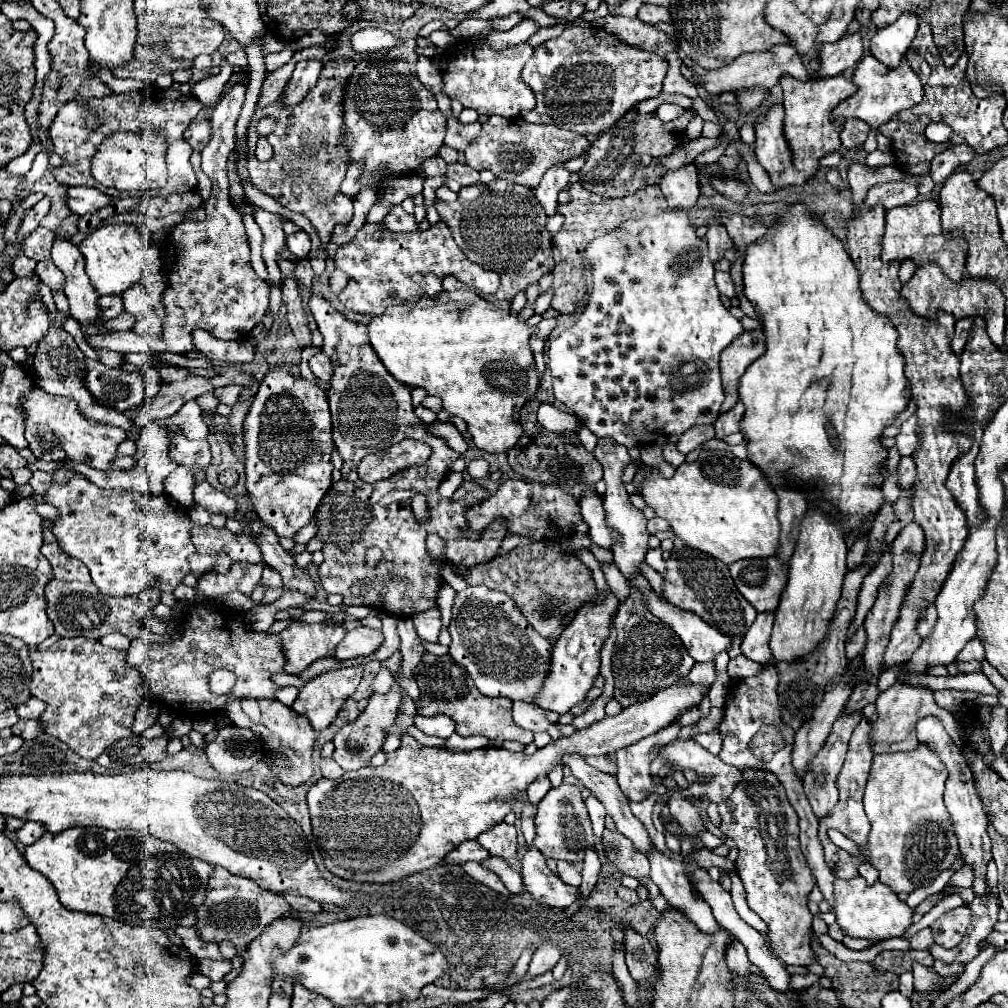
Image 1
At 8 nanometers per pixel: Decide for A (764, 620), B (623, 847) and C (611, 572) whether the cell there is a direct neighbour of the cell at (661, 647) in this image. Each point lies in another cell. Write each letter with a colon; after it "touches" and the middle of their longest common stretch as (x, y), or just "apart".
A: apart
B: apart
C: touches (628, 594)

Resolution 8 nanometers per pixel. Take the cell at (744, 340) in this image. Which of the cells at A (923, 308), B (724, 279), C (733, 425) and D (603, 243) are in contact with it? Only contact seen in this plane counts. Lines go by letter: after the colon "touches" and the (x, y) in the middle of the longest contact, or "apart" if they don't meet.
A: apart
B: apart
C: touches (730, 409)
D: touches (719, 370)

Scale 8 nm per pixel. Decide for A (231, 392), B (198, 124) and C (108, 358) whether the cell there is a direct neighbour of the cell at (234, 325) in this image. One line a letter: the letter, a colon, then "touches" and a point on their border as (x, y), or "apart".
A: apart
B: touches (209, 134)
C: touches (110, 350)

